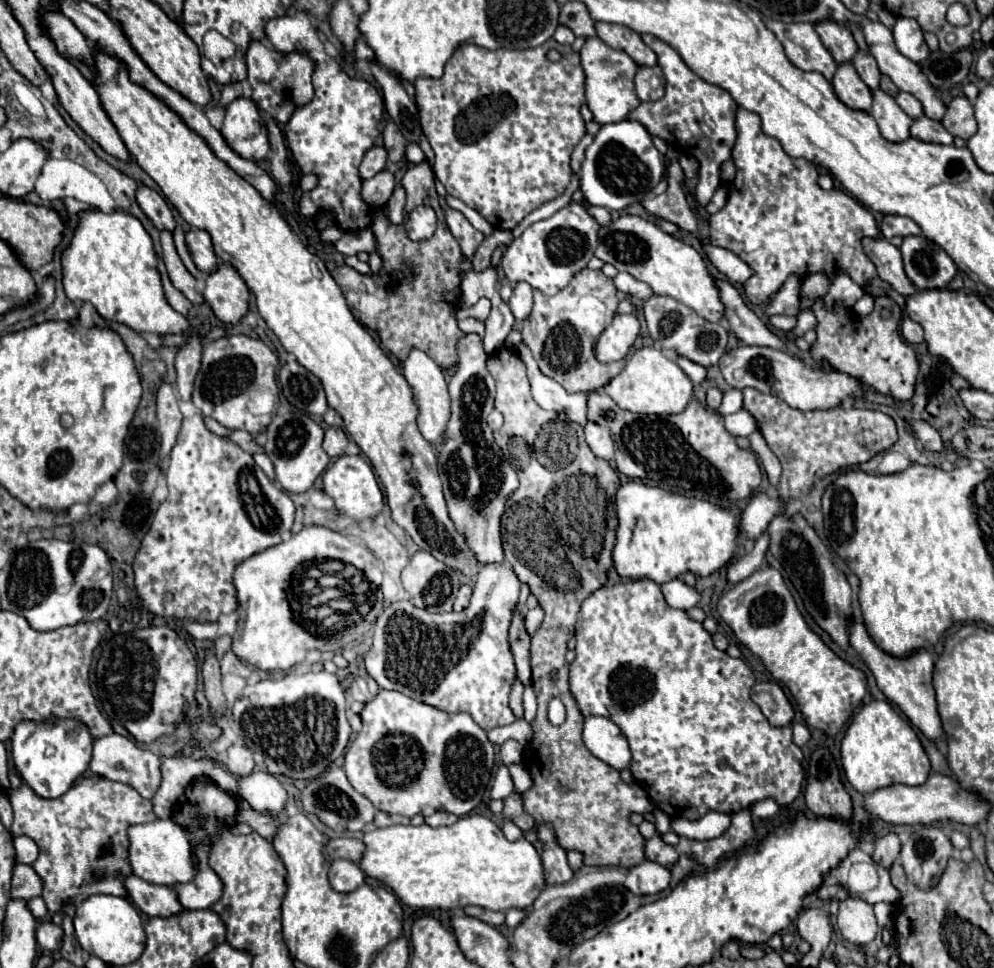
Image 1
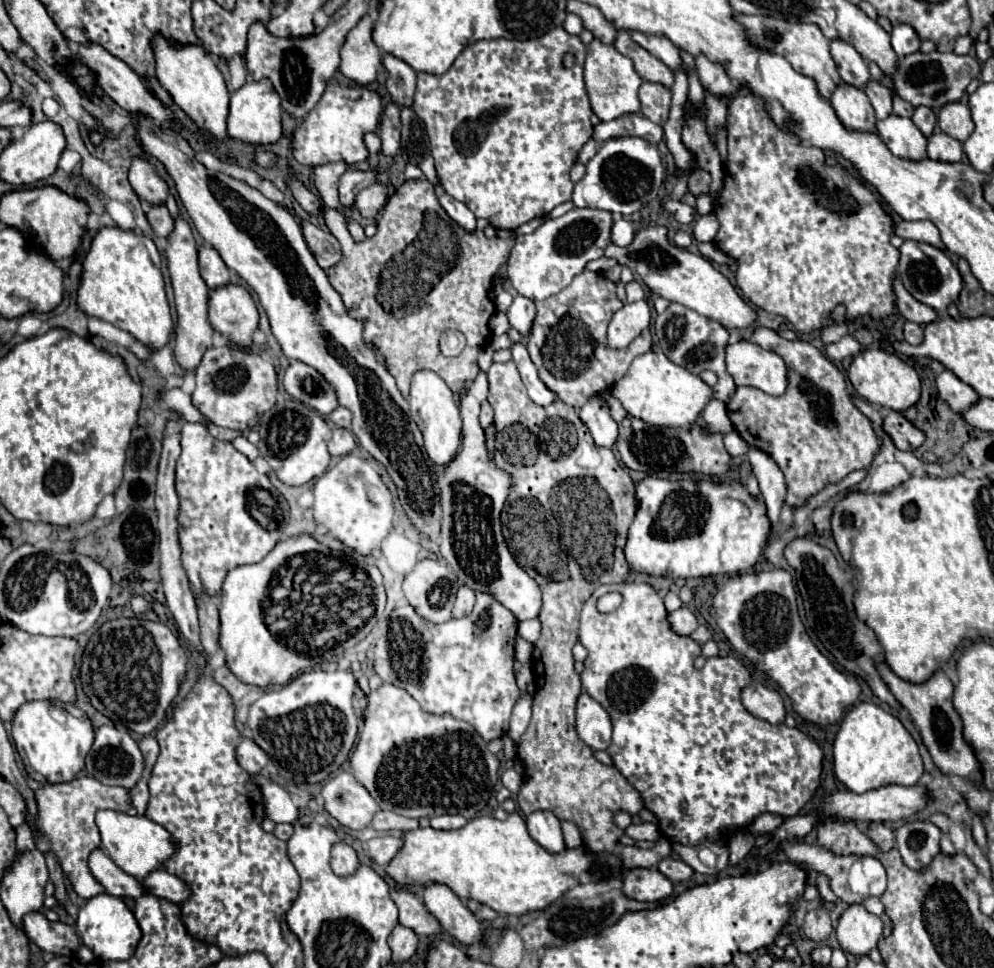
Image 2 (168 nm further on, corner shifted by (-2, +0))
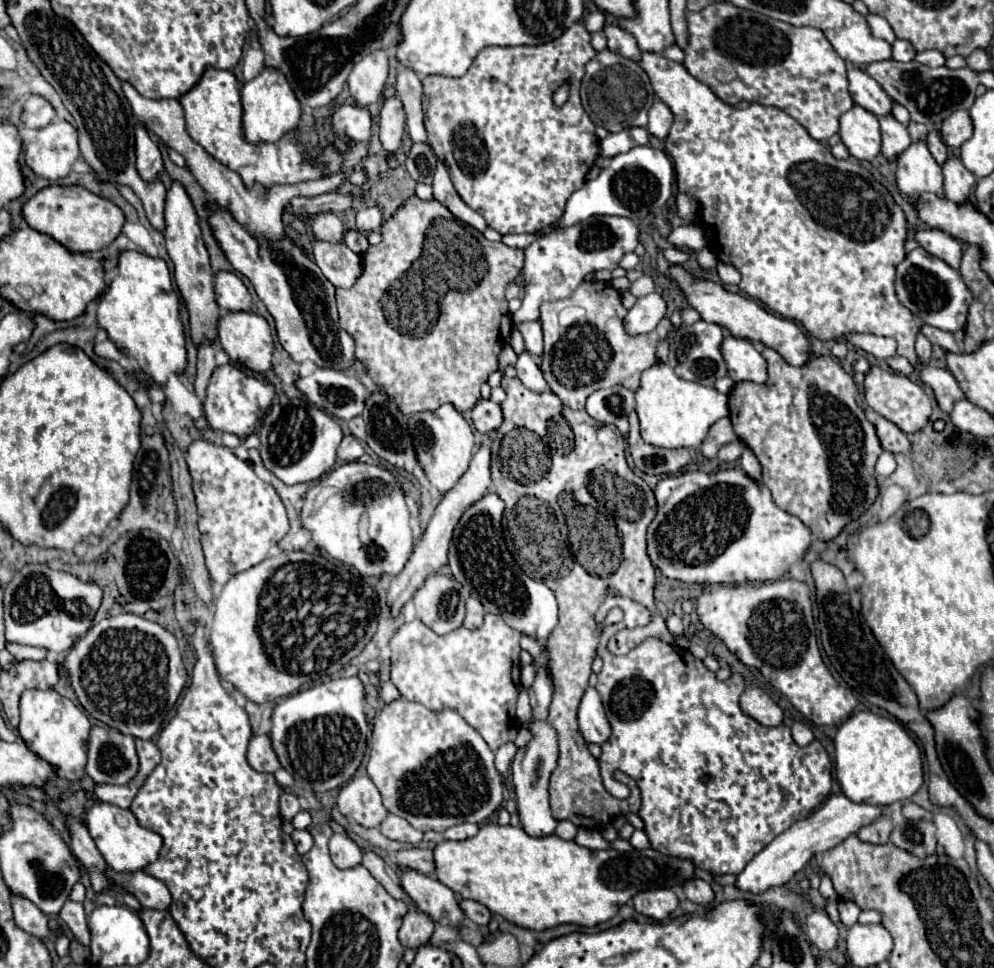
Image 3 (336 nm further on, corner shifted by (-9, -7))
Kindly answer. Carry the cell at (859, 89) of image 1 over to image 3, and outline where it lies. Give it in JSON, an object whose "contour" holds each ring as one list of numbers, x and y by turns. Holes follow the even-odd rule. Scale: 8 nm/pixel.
{"contour":[[853,106,839,118,839,136,849,154,857,160,873,160,881,150,879,120,863,106]]}

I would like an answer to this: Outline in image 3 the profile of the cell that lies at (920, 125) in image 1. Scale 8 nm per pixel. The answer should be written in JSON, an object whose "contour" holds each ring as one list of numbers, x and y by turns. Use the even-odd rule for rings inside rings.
{"contour":[[949,156,943,162,943,186,945,186,945,194,949,200,957,204,967,200,973,184,975,184,975,176,961,164,959,158]]}

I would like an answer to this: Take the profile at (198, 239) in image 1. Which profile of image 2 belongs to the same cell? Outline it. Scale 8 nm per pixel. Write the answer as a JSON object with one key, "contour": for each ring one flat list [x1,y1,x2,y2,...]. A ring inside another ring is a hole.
{"contour":[[202,245,198,249,198,261,200,261,200,275,210,289,218,289,230,283,230,271,214,247]]}

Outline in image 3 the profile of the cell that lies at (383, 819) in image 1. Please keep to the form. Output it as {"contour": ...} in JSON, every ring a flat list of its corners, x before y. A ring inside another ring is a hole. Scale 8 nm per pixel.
{"contour":[[387,814,387,818,381,822,379,830,383,836,387,836,391,840,399,840,399,842,417,844,423,840,423,834,419,830,415,830,407,820,403,820,395,814]]}

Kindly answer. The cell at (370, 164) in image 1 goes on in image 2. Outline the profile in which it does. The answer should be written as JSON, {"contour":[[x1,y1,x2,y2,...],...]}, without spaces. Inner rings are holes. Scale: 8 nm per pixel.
{"contour":[[348,169,338,183,338,193,340,193,340,203,344,207,354,205,354,197,358,191,362,191,364,187,372,185,376,179,376,171,352,171]]}

